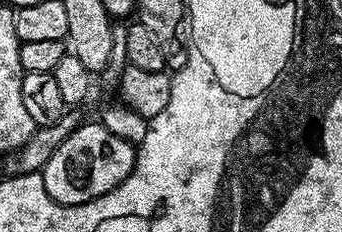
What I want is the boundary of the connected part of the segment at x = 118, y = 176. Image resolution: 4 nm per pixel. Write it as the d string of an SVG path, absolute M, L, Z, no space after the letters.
M82 122L67 136L63 145L51 153L47 165L40 173L43 185L52 199L70 207L103 197L103 193L119 186L131 173L134 158L134 144L115 137L115 133L107 133L100 122Z

